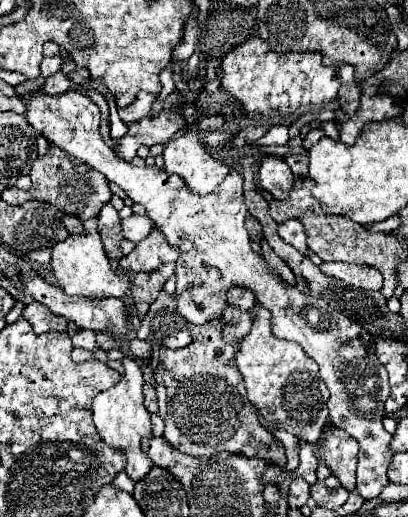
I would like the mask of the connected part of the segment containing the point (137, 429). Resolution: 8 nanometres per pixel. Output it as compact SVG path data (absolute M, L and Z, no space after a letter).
M125 357L123 365L125 365L127 371L121 377L121 381L115 387L111 387L111 389L107 389L107 391L103 391L95 397L95 401L93 401L93 419L95 419L95 427L101 435L101 439L109 447L125 453L125 457L127 457L125 473L129 475L129 479L133 483L137 483L151 469L151 461L145 455L145 451L141 449L141 441L151 437L151 415L143 405L143 393L141 393L143 371L141 371L141 367L131 357Z

